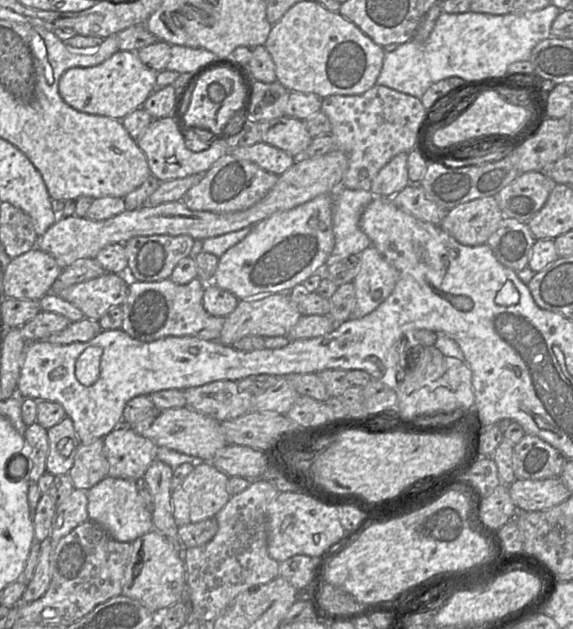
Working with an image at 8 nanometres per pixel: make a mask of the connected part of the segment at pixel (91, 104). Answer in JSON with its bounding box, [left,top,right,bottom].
[58,50,157,120]

